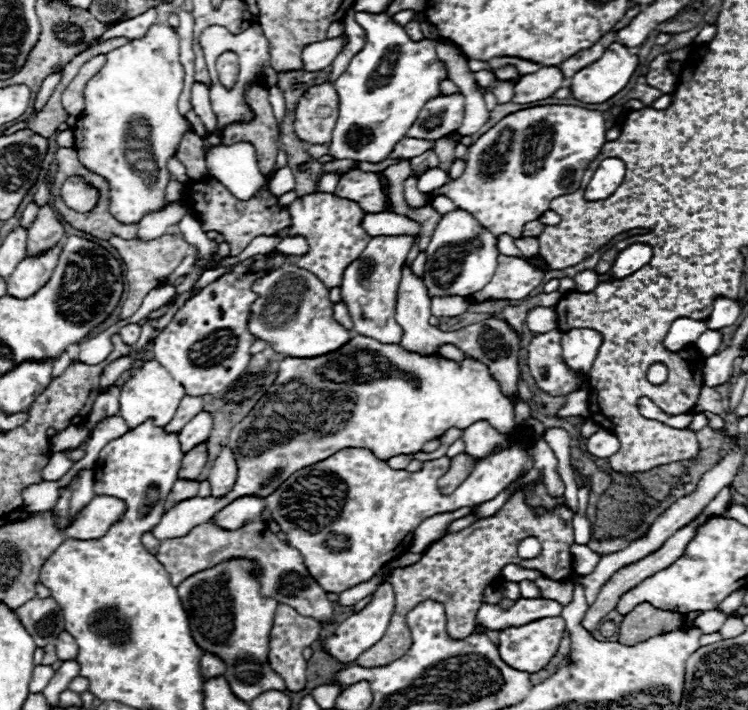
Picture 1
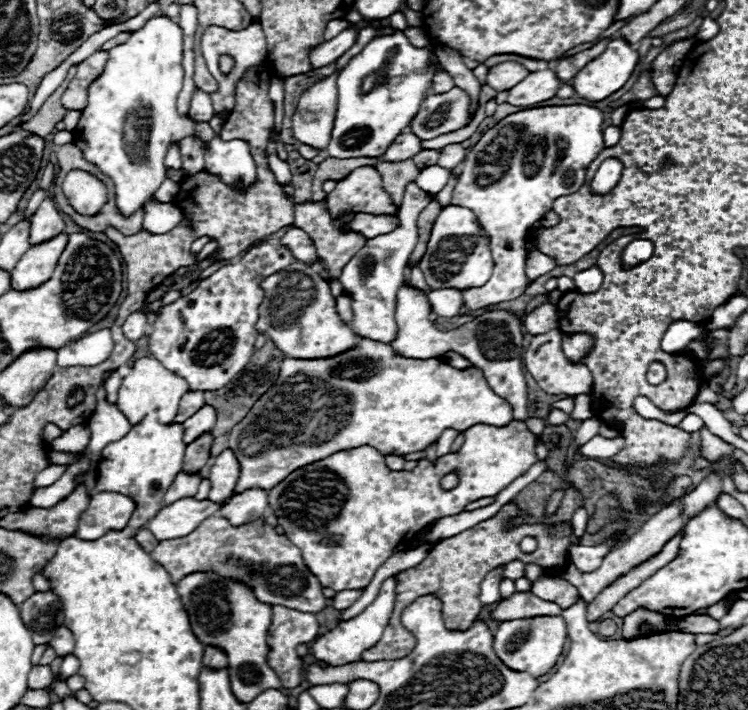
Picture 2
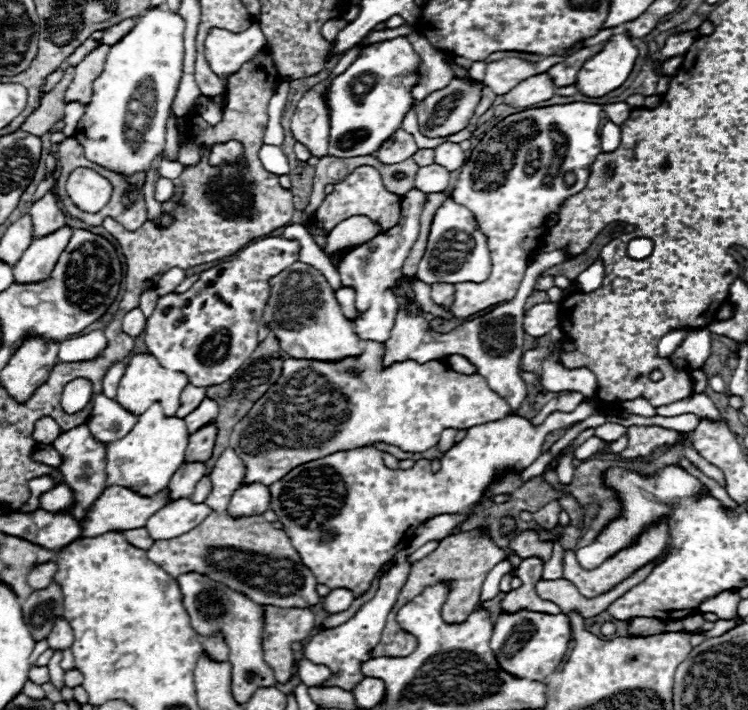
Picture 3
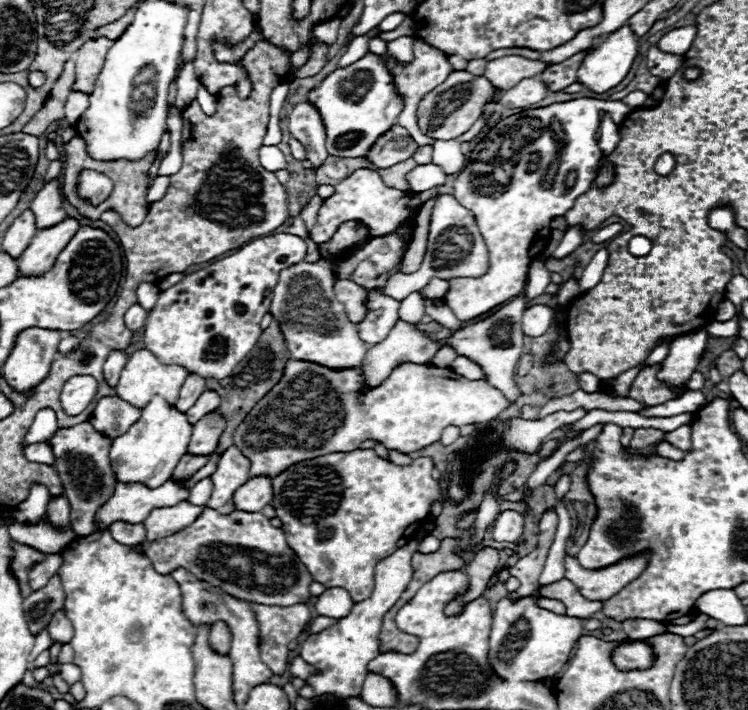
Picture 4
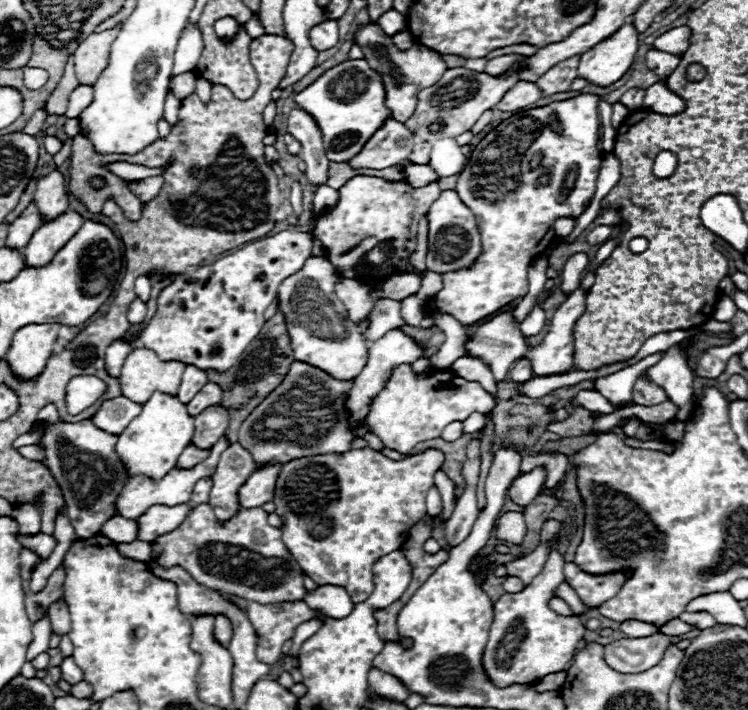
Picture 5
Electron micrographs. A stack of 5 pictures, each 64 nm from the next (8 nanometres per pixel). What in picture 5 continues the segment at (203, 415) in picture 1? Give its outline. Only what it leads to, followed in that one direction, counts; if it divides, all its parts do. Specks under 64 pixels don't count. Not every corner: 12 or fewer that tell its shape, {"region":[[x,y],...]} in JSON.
{"region":[[206,384],[188,404],[190,416],[204,408],[220,404],[222,390],[218,384]]}

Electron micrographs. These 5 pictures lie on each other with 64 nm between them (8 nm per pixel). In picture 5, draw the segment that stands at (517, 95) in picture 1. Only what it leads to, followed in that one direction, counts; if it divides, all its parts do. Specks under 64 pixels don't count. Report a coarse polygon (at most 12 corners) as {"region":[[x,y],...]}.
{"region":[[522,80],[502,96],[498,110],[526,108],[542,98],[538,84]]}

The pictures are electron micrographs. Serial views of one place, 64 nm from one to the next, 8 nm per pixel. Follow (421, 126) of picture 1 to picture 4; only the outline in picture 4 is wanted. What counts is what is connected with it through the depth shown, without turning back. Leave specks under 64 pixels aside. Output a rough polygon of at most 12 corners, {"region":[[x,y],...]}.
{"region":[[454,70],[418,104],[434,140],[464,134],[496,100],[484,76]]}

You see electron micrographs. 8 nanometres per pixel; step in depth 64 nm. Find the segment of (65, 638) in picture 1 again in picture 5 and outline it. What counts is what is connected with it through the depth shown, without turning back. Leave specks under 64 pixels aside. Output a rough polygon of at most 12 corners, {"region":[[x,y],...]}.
{"region":[[64,600],[50,606],[52,632],[64,636],[72,630]]}

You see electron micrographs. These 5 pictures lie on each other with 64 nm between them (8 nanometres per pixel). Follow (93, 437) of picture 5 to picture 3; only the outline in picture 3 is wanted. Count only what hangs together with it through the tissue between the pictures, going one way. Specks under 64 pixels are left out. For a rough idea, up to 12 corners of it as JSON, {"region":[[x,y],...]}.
{"region":[[86,424],[52,442],[84,518],[106,482],[106,446]]}

